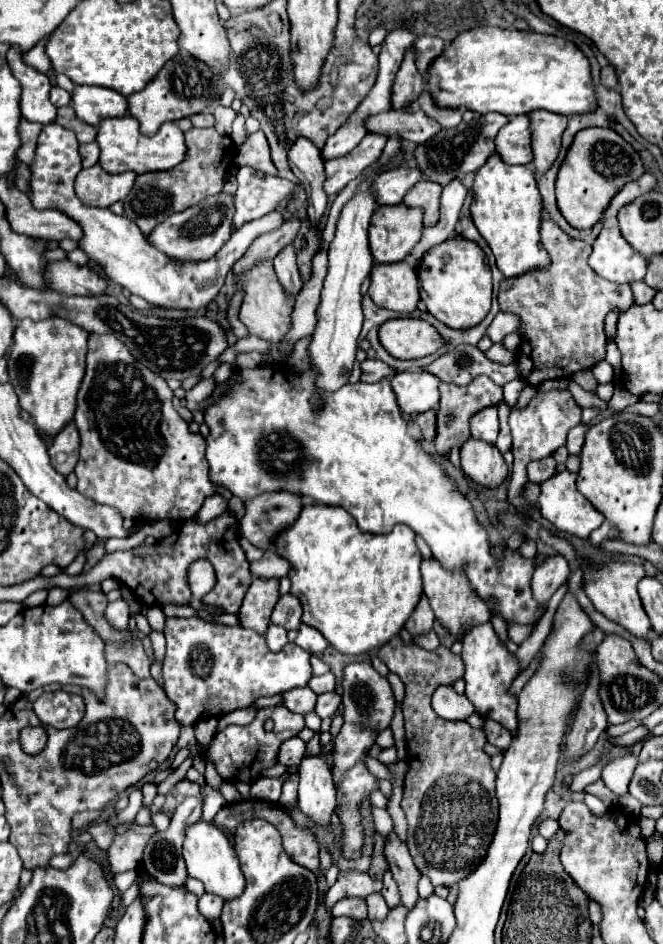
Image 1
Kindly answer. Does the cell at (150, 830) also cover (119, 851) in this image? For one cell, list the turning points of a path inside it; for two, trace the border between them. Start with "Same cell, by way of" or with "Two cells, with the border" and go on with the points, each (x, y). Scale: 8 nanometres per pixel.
Same cell, by way of (133, 844)

